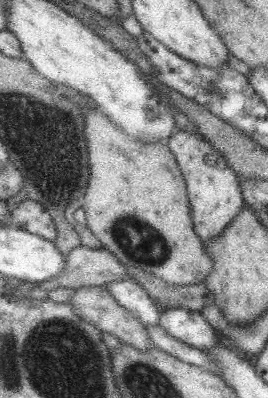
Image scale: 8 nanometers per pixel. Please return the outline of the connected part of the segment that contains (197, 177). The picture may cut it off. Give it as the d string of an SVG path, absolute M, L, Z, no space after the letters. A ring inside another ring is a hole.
M175 131L165 142L174 155L185 182L192 228L198 238L206 243L218 236L243 209L244 199L239 179L220 152L197 134Z

